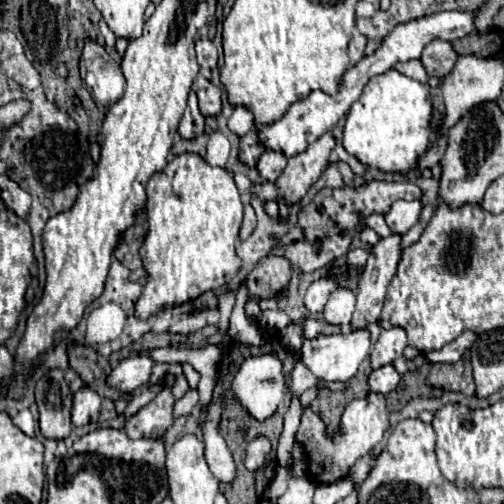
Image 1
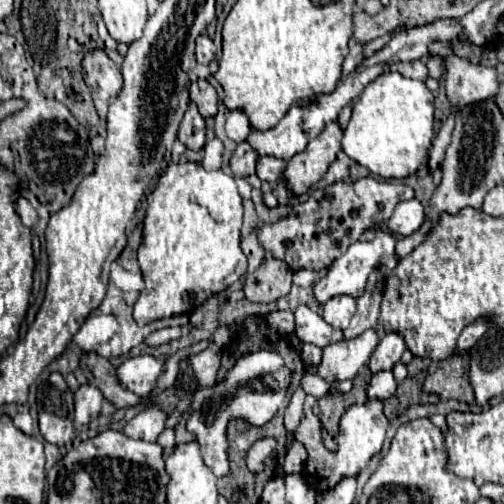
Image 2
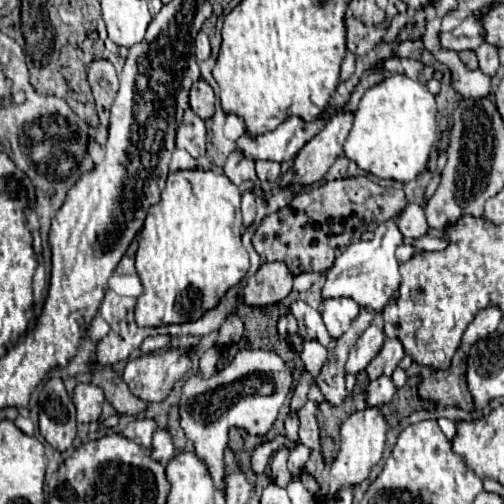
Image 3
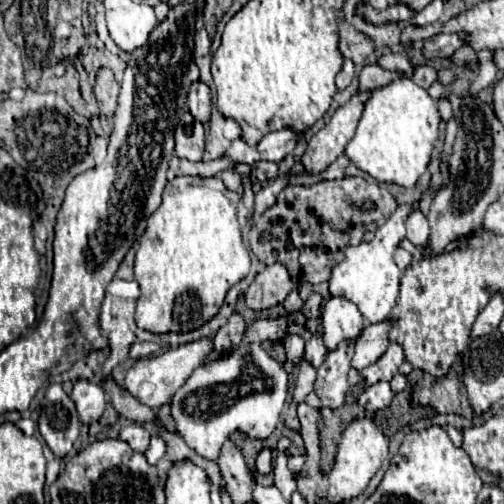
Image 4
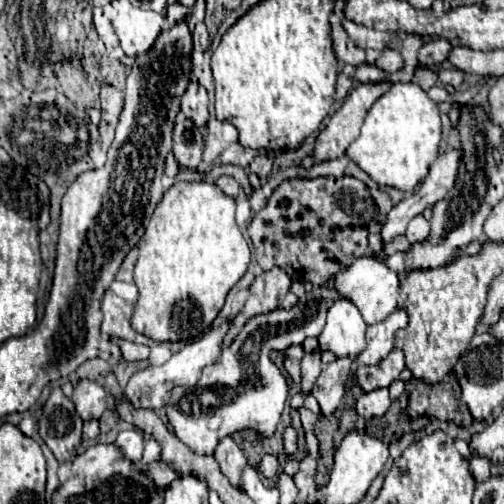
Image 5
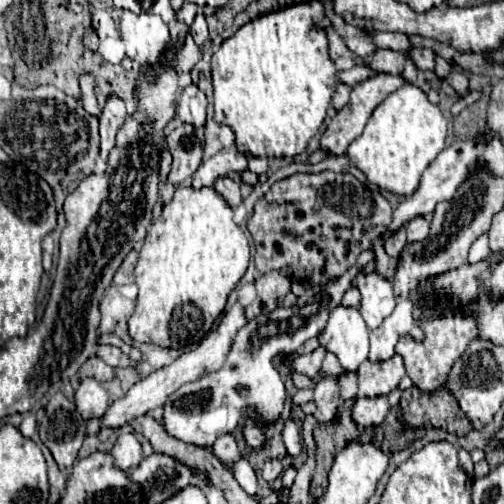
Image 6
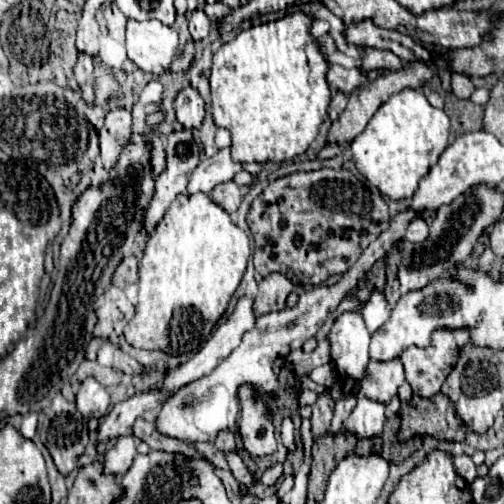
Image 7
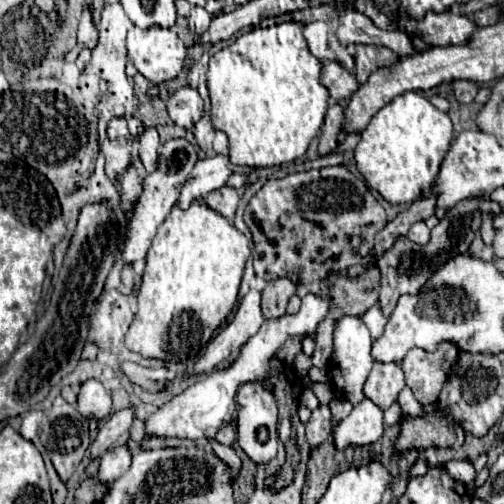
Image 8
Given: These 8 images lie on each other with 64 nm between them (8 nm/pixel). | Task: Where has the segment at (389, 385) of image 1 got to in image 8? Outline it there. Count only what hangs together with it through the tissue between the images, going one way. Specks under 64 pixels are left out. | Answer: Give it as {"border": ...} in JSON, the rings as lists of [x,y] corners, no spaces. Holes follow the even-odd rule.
{"border":[[[368,398],[354,406],[350,416],[346,416],[344,420],[332,422],[332,438],[338,450],[374,444],[376,440],[380,440],[382,432],[384,432],[382,410]]]}

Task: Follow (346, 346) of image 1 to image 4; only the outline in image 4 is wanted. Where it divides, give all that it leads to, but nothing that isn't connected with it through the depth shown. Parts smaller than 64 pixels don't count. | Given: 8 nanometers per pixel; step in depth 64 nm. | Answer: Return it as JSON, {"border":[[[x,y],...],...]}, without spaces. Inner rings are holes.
{"border":[[[384,320],[380,324],[370,324],[364,328],[356,342],[356,352],[352,358],[352,366],[356,370],[366,368],[368,364],[374,364],[386,350],[388,350],[388,332],[392,328],[394,320]]]}

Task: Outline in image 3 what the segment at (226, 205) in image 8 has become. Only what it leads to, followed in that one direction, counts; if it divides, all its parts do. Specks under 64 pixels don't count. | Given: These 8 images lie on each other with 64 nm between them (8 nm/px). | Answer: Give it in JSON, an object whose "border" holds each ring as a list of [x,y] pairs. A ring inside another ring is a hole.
{"border":[[[236,150],[228,156],[222,172],[224,172],[224,176],[228,176],[228,180],[232,180],[232,184],[236,184],[236,186],[240,186],[240,184],[252,180],[252,176],[256,176],[256,174],[254,174],[254,162],[252,162],[252,160],[246,160],[246,158],[244,158],[240,152],[236,152]]]}

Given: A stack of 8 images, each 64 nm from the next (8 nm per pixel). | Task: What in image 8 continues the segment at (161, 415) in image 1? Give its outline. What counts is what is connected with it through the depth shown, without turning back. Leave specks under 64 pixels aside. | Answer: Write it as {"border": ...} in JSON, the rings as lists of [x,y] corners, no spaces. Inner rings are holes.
{"border":[[[116,446],[112,450],[108,450],[102,460],[100,460],[100,468],[98,468],[98,480],[106,486],[112,484],[116,478],[120,478],[126,470],[130,468],[130,452],[126,446]]]}

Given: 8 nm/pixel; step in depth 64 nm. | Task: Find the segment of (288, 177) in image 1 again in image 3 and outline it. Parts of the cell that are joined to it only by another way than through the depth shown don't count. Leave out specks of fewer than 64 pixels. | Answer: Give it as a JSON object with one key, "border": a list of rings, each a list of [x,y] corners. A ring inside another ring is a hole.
{"border":[[[340,110],[298,152],[298,158],[294,160],[294,166],[292,166],[296,172],[296,182],[312,184],[312,182],[318,182],[328,172],[334,160],[342,154],[344,140],[348,138],[348,132],[352,128],[352,120],[354,120],[354,112]]]}

